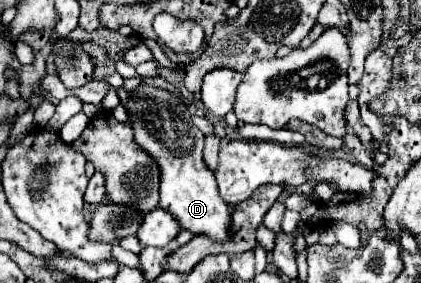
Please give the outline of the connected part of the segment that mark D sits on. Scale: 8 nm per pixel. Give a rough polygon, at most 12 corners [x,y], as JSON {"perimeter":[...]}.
{"perimeter":[[168,91],[126,103],[136,141],[160,163],[160,207],[182,229],[232,237],[202,161],[204,133]]}

